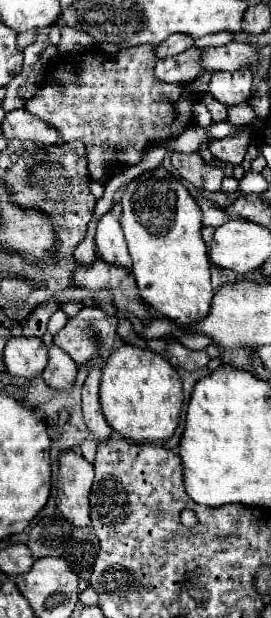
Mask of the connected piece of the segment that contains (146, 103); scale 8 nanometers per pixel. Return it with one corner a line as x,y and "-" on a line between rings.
140,45
136,49
120,49
114,57
94,49
88,49
82,55
64,57
56,63
52,75
46,77
46,81
40,85
36,97
32,97
26,103
26,111
40,117
42,121
50,123
54,129
58,129
62,141
80,139
88,147
88,165
90,165
90,177
94,181
104,181
108,173
108,165
136,165
146,147
152,141
166,141
170,137
178,137
190,123
192,123
192,103
194,103
194,91
206,89
210,81
210,73
202,73
200,79
192,81
190,85
170,85
160,83
154,79
154,65
156,55
152,45

